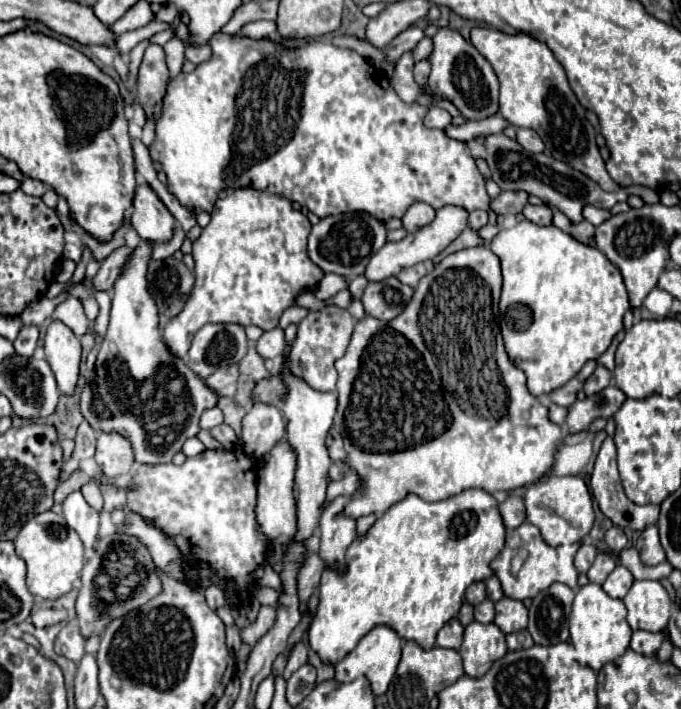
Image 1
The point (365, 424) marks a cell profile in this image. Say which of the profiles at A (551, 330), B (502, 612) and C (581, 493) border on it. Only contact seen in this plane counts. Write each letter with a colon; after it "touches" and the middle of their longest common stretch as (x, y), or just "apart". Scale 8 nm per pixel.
A: touches (499, 326)
B: apart
C: touches (537, 481)

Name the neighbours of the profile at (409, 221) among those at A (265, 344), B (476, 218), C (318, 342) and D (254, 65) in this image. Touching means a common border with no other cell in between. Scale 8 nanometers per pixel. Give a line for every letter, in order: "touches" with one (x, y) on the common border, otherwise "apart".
A: apart
B: apart
C: apart
D: touches (419, 201)

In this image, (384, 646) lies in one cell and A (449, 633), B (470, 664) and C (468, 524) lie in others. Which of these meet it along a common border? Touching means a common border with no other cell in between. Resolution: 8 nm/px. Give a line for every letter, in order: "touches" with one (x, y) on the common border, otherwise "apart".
A: apart
B: apart
C: touches (368, 632)

